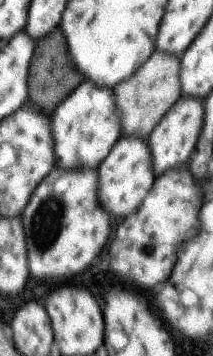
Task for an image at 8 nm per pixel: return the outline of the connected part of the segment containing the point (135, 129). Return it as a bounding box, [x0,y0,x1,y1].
[114,50,183,139]

